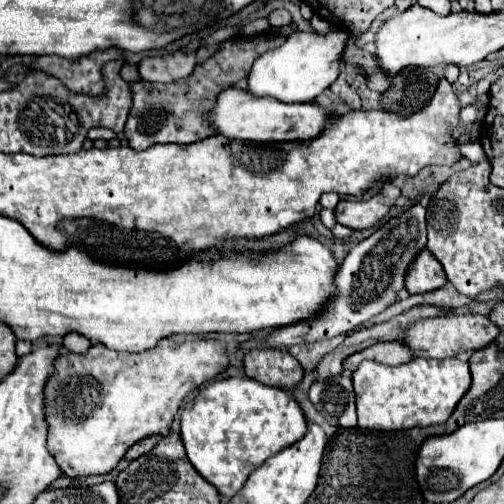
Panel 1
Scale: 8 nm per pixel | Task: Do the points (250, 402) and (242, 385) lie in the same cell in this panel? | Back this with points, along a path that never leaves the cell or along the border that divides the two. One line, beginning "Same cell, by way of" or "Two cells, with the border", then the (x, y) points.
Same cell, by way of (249, 403), (242, 397)

